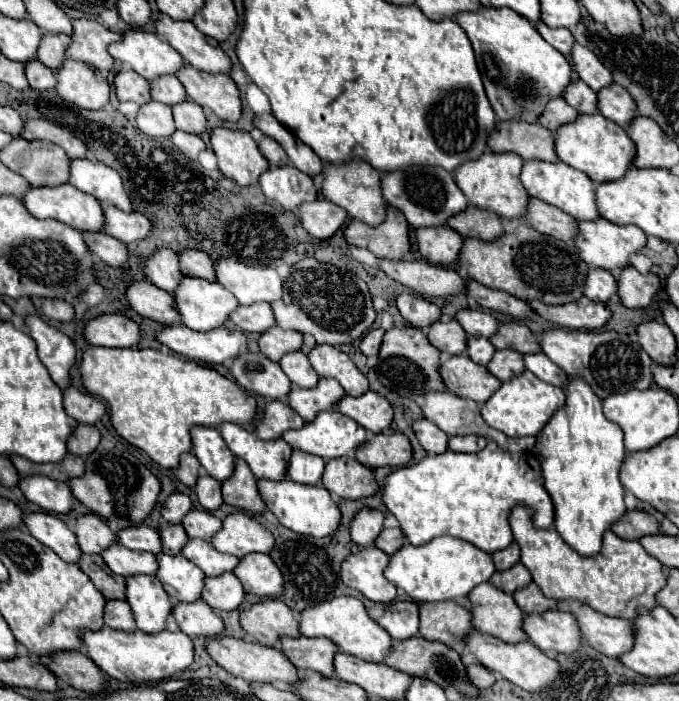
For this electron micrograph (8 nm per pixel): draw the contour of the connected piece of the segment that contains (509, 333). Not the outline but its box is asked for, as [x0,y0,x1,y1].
[490,322,542,354]

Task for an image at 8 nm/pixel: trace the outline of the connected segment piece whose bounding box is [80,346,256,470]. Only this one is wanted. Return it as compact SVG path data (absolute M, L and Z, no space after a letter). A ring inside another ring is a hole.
M90 346L80 364L84 386L100 396L112 416L116 432L142 448L162 468L178 468L180 458L192 452L190 430L194 426L220 428L224 422L250 424L256 416L256 400L234 380L196 362L158 350L140 348L94 348Z

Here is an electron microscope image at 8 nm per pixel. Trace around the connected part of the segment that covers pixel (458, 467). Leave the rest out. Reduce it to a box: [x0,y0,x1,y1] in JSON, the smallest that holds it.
[382,440,554,554]

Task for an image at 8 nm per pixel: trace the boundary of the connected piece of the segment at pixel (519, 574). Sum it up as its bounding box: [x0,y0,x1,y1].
[490,564,532,594]

